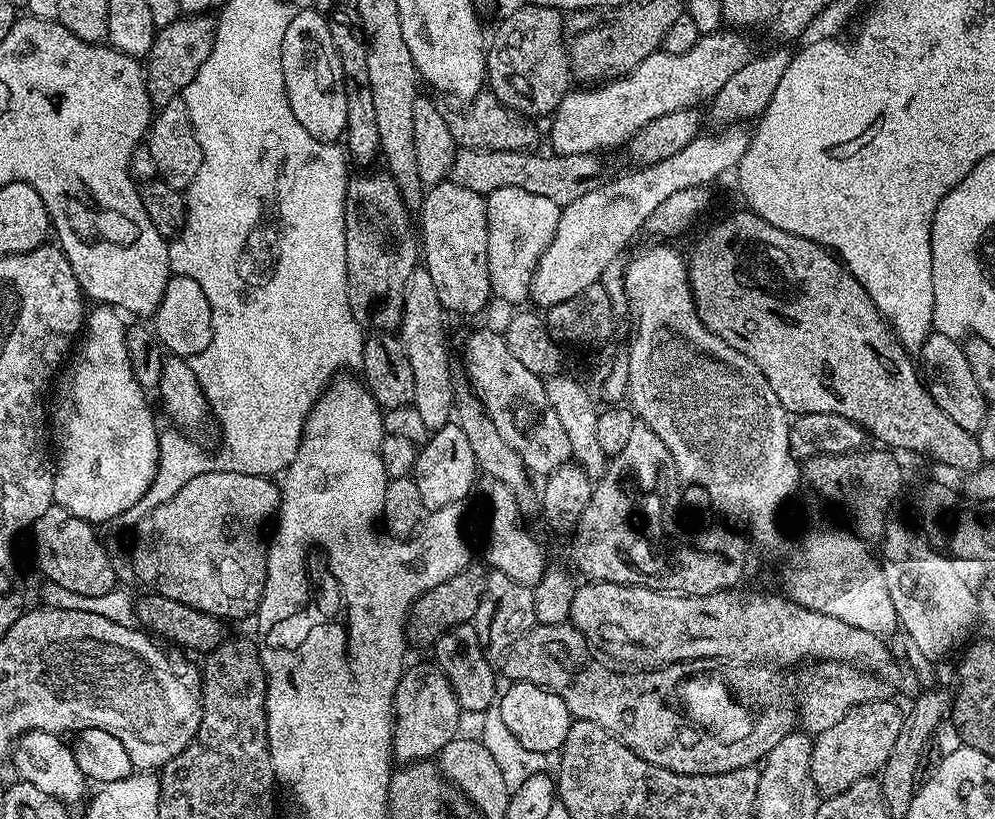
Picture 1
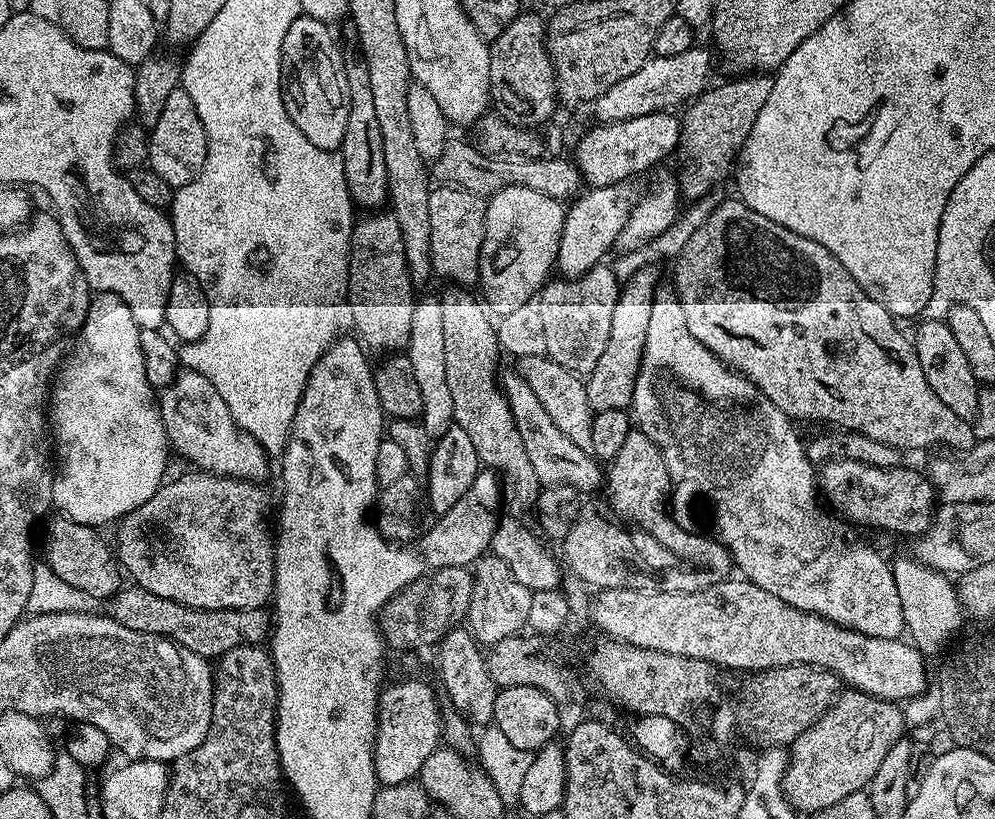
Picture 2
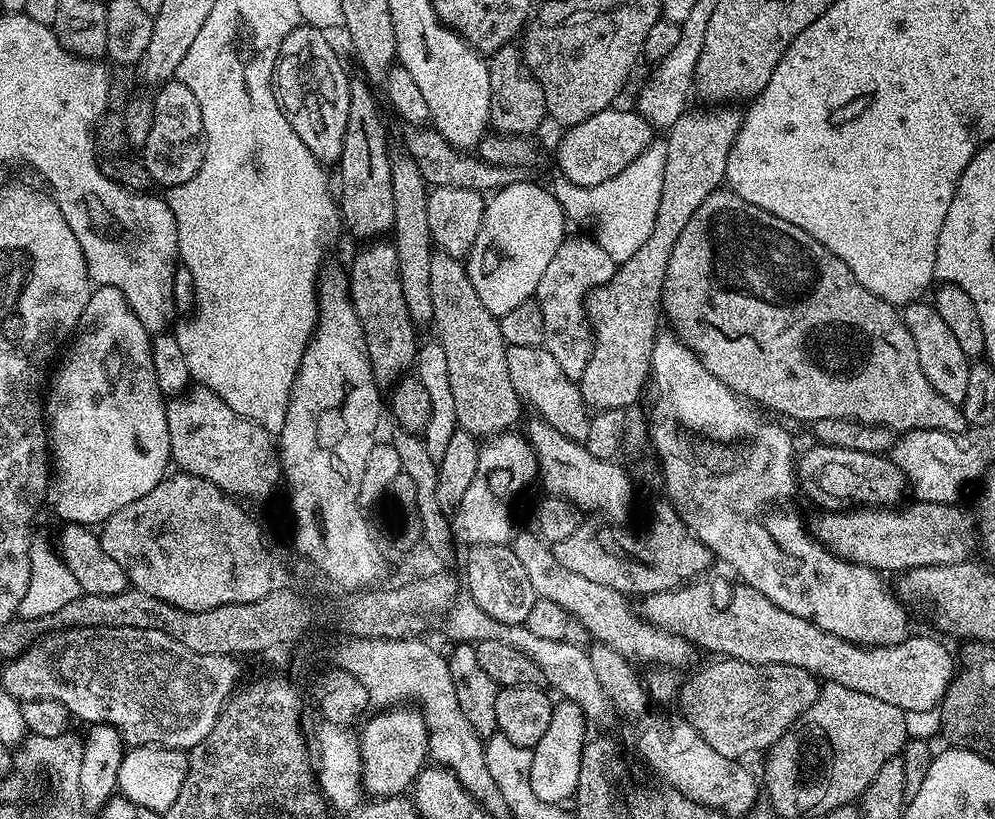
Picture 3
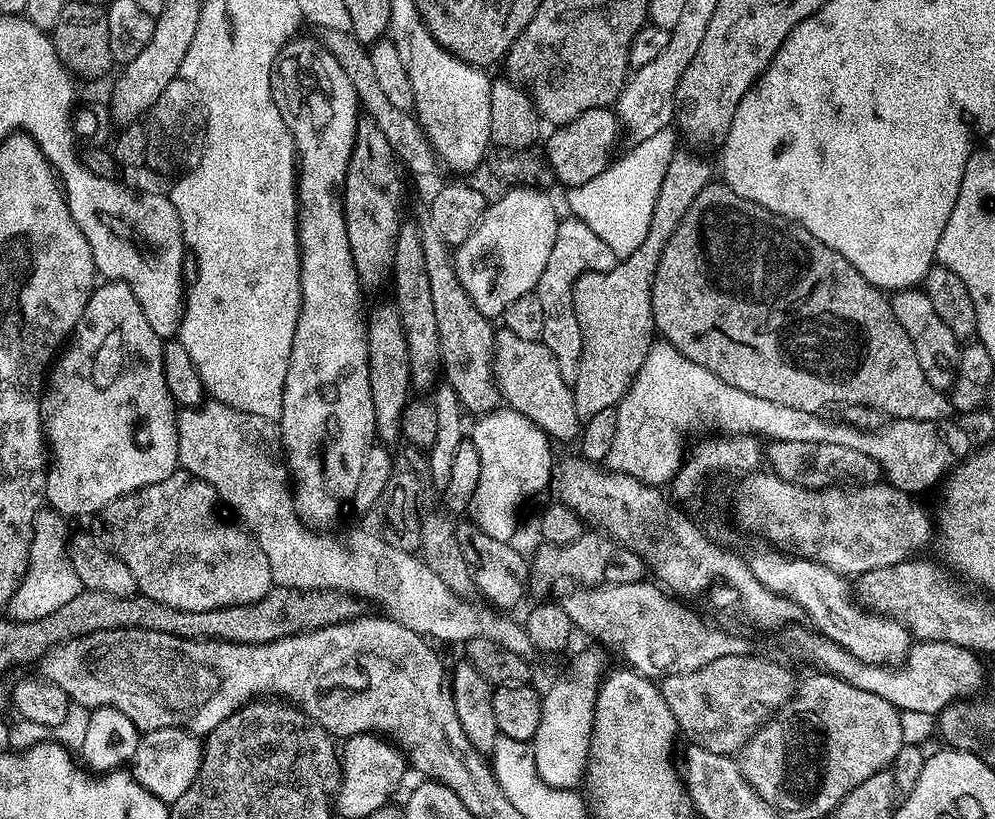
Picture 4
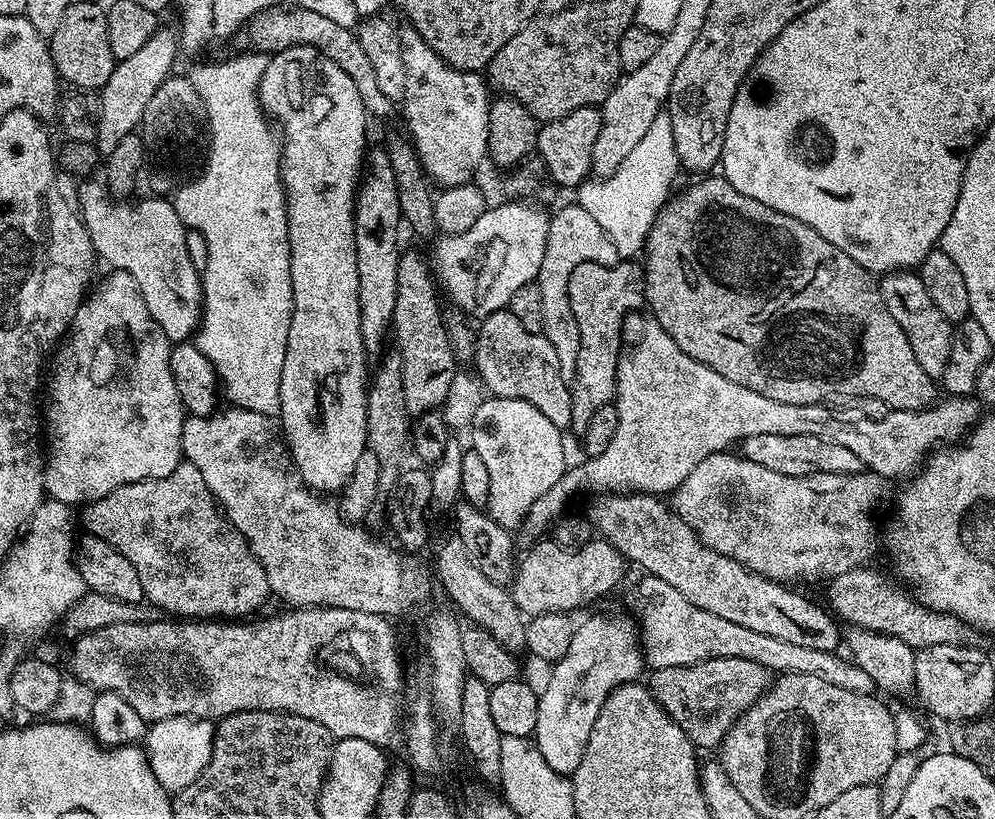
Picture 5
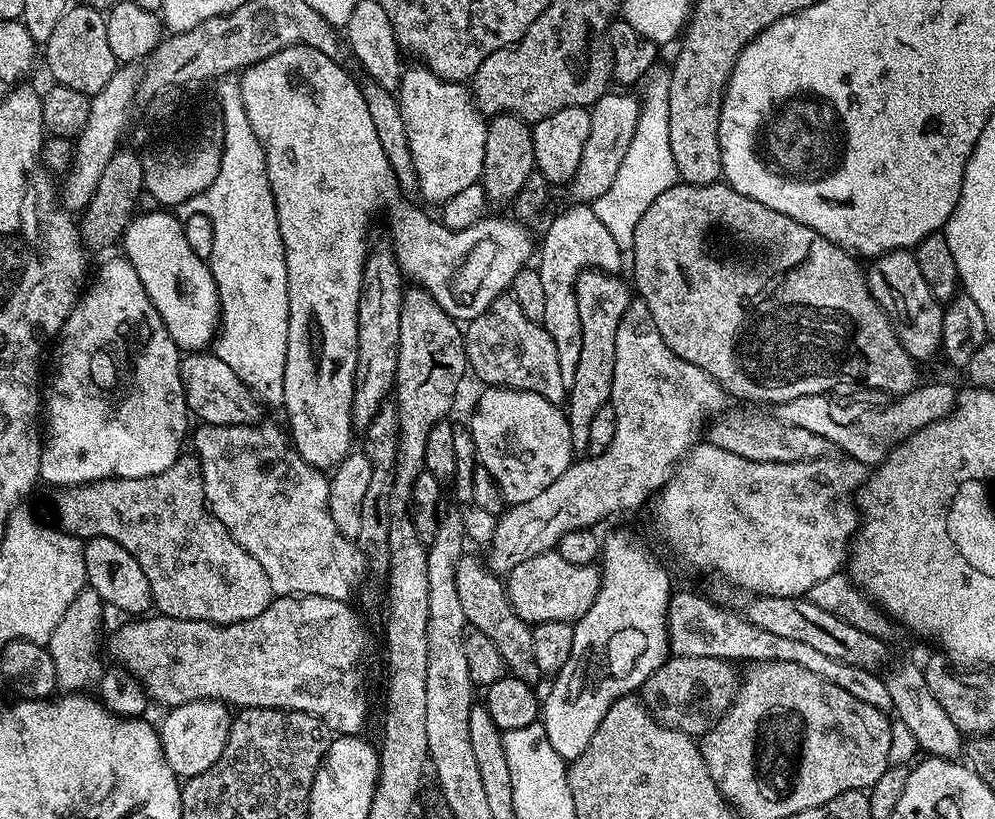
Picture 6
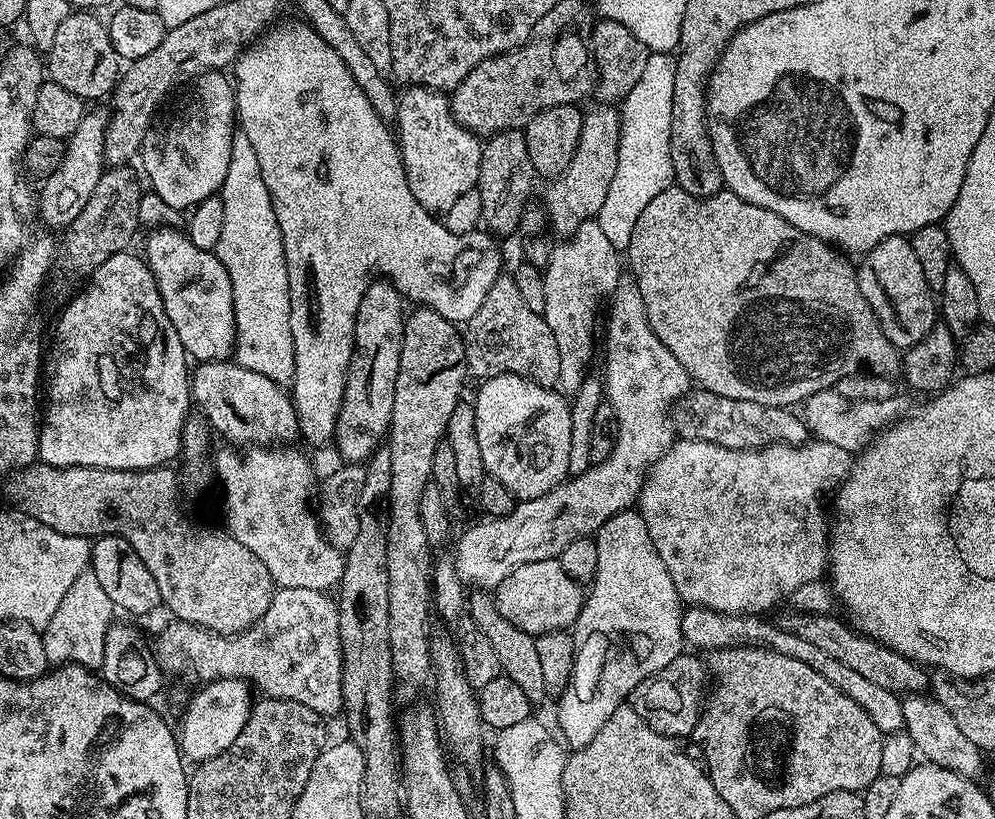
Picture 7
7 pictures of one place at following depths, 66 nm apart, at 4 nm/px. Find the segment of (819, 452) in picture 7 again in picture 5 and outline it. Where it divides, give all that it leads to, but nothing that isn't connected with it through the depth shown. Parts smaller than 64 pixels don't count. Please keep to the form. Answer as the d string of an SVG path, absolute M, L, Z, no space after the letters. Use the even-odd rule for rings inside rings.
M725 450L702 458L670 496L672 511L679 514L706 546L718 550L718 554L734 558L734 562L745 564L749 572L757 572L768 580L796 582L792 580L803 576L831 578L846 574L846 570L865 567L879 548L881 551L882 532L876 529L876 507L888 496L890 482L886 477L867 470L854 474L791 476L766 470L758 462L732 454Z

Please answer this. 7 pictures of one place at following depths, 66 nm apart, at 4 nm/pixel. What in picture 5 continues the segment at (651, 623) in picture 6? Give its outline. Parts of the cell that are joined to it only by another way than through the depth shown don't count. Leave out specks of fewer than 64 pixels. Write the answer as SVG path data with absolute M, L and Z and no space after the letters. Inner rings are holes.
M592 616L584 625L581 623L579 627L577 627L576 633L574 634L574 642L570 642L570 650L566 650L564 657L562 657L561 660L555 661L555 663L551 665L551 668L552 673L548 676L548 685L545 686L544 692L542 688L542 691L539 693L538 726L534 733L534 739L538 746L538 750L542 750L542 758L546 758L547 764L550 765L550 770L560 773L561 776L571 777L572 772L578 770L578 762L582 762L582 754L586 750L586 742L590 738L590 730L594 730L594 722L598 718L598 714L602 710L602 706L606 702L608 695L618 686L639 681L641 679L640 671L645 671L646 665L644 663L644 654L638 635L637 625L633 623L633 621L631 624L624 616Z

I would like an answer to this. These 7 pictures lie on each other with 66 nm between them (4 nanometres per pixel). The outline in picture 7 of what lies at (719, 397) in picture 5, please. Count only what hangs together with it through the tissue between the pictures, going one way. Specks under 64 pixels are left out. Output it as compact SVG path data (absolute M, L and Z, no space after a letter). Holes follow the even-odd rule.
M621 274L610 293L612 305L608 308L608 334L602 338L602 356L608 359L608 365L602 371L606 403L614 406L614 414L618 414L620 429L618 442L614 442L614 450L604 460L593 463L582 474L568 476L556 488L552 488L541 497L520 500L516 507L505 516L493 516L481 519L481 524L472 524L460 536L456 544L454 563L460 579L465 585L476 590L495 590L503 580L518 566L554 560L560 557L562 550L583 536L595 537L600 527L616 514L631 509L639 501L640 491L648 475L648 469L667 448L674 443L674 425L670 413L677 400L689 395L690 377L688 371L662 346L658 334L650 326L646 318L646 302L642 302L642 290L638 290L636 280L630 274ZM835 390L815 392L813 396L803 401L803 408L804 425L815 439L834 442L834 446L842 446L842 450L853 454L867 448L877 434L883 432L888 425L907 417L910 412L908 400L903 394L897 394L878 402L866 402L865 400L847 400Z

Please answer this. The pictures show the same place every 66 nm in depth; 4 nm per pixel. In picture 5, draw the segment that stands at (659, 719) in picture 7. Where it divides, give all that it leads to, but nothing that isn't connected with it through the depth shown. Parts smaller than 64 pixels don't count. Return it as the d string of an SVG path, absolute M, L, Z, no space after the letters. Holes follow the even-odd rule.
M714 658L690 666L666 666L655 669L651 675L652 697L659 702L666 715L690 738L692 745L700 750L719 749L730 726L734 726L737 718L750 706L754 706L754 702L759 696L764 695L770 683L768 669L758 666L758 662L750 662L750 658Z

